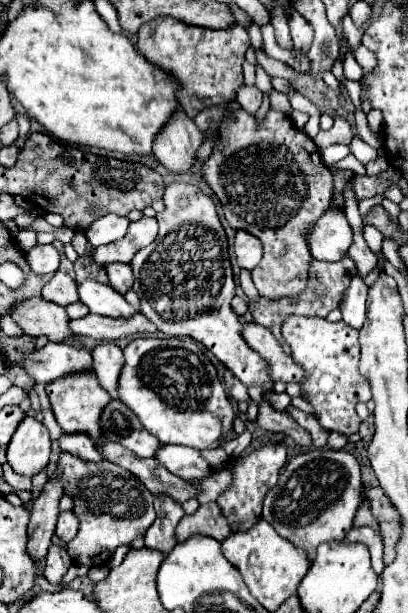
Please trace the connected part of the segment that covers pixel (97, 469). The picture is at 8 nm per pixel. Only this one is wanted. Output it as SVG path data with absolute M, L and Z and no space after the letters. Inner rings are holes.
M61 452L55 476L61 480L65 494L73 500L73 512L81 520L77 536L67 544L67 552L75 564L105 564L111 560L117 546L143 536L155 520L153 494L131 472L113 462L89 462L79 460L69 452Z

